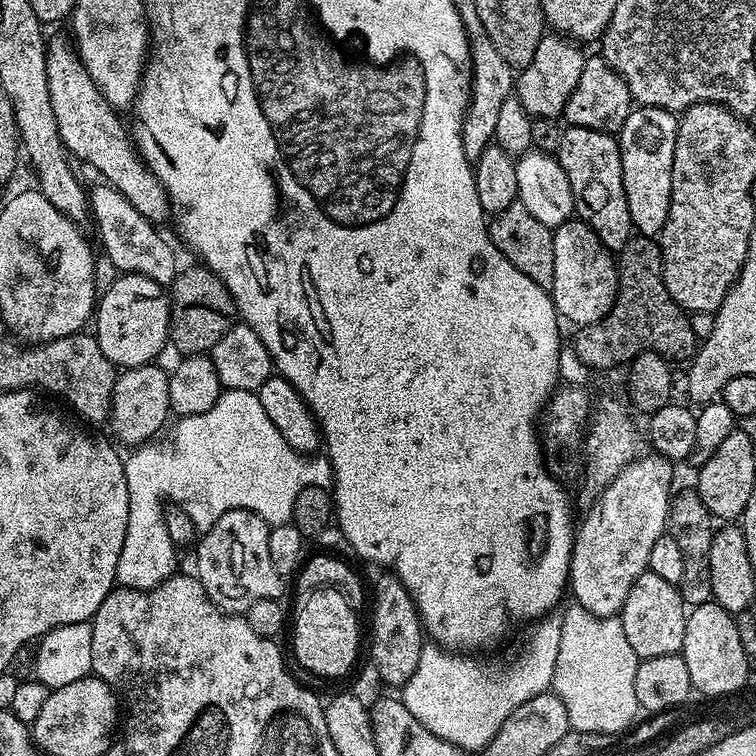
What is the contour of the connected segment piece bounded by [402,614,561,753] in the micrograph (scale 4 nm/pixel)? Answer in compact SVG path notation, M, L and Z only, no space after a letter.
M549 614L535 625L532 637L528 640L528 645L524 648L524 653L513 662L509 668L487 668L484 664L479 664L476 660L471 660L471 655L457 654L452 650L445 650L439 646L426 646L422 650L422 658L418 658L418 670L408 681L402 685L402 699L406 710L430 730L438 738L452 744L455 748L463 750L465 753L479 753L498 734L502 722L522 706L522 702L530 702L538 694L549 691L552 688L554 678L554 666L557 661L559 632L561 617L556 614Z

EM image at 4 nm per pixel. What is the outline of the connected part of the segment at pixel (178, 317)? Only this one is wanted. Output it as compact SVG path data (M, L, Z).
M195 262L189 268L181 267L170 285L172 302L172 327L170 329L171 347L176 347L180 354L199 356L211 353L213 346L230 330L237 319L236 303L226 290L222 278L214 274L203 263Z

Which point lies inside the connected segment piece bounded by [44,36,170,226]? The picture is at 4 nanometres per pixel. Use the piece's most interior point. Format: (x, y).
(87, 123)

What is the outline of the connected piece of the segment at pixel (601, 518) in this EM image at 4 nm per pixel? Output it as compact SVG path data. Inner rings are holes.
M637 455L600 491L574 532L568 571L570 592L578 604L600 618L619 613L630 586L648 571L650 549L668 527L674 464L664 456L647 455Z

